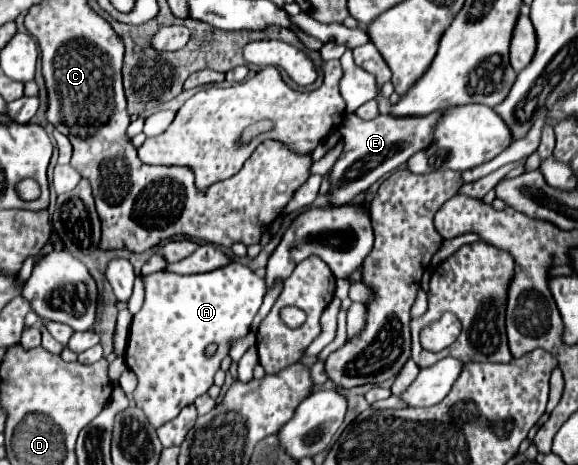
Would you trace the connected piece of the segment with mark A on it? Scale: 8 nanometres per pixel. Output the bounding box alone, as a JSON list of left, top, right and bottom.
[124,261,266,427]

